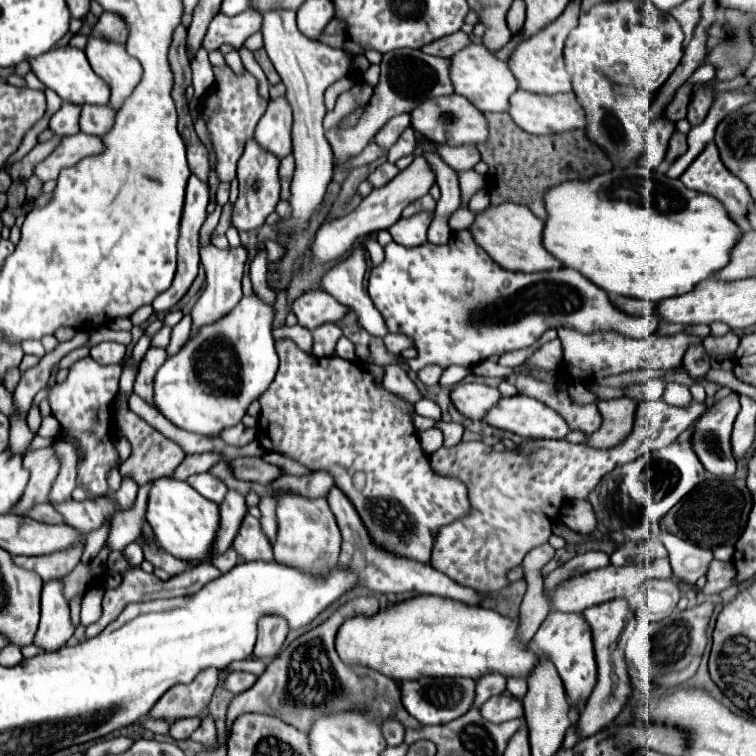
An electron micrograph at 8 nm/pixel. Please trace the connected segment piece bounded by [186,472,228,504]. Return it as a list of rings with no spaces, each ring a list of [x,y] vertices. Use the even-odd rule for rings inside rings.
[[[204,472],[204,474],[194,474],[194,476],[190,476],[186,482],[188,482],[196,492],[200,492],[204,498],[208,498],[208,500],[212,500],[212,502],[216,502],[216,504],[220,504],[220,502],[224,500],[226,492],[228,492],[226,484],[220,482],[216,476],[208,474],[208,472]]]

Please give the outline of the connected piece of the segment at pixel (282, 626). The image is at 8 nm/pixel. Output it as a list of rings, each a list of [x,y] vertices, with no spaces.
[[[262,616],[258,622],[258,642],[254,646],[254,654],[262,660],[268,656],[276,656],[286,640],[288,622],[282,616]]]

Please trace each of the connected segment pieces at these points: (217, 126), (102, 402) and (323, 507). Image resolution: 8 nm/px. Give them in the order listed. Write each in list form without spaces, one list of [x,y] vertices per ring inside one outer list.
[[[212,66],[214,84],[200,98],[200,114],[206,122],[212,150],[216,156],[216,176],[220,182],[230,182],[236,178],[236,164],[242,156],[246,140],[250,140],[258,120],[266,112],[268,100],[258,94],[258,80],[244,70],[244,74],[234,74],[230,66]]]
[[[90,356],[74,362],[68,368],[68,376],[62,384],[56,384],[48,394],[48,402],[52,406],[52,414],[60,420],[62,426],[76,436],[80,448],[84,450],[84,460],[78,464],[78,486],[88,488],[94,496],[104,496],[108,492],[108,470],[118,466],[118,452],[114,448],[114,428],[112,428],[112,414],[110,406],[118,394],[118,380],[122,368],[114,366],[100,366]]]
[[[282,494],[278,498],[276,516],[278,516],[278,538],[274,544],[274,562],[292,566],[296,570],[314,576],[328,576],[328,572],[338,562],[342,538],[326,500],[324,498],[308,500],[296,494]]]

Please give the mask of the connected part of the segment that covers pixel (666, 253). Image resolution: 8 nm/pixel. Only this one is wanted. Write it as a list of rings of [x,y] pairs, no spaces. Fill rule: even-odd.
[[[638,164],[628,168],[612,168],[602,176],[588,180],[566,180],[544,192],[548,218],[544,220],[542,244],[564,266],[578,270],[598,288],[632,298],[660,302],[690,292],[700,280],[728,264],[728,252],[736,244],[740,228],[728,220],[720,202],[702,192],[688,190],[680,180]],[[658,198],[666,202],[658,212]]]

